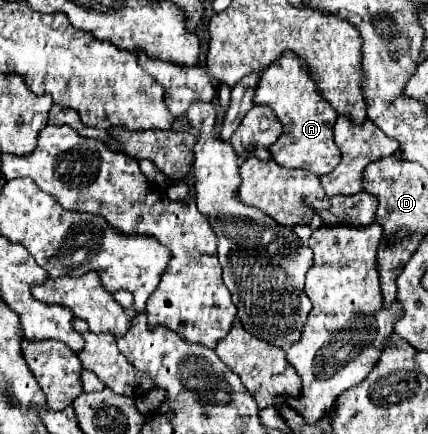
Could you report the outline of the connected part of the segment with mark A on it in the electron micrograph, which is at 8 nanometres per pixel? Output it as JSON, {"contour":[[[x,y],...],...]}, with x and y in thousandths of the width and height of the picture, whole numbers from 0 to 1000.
{"contour":[[[666,118],[666,131],[610,164],[610,187],[591,233],[596,242],[629,242],[661,288],[661,311],[638,334],[638,366],[657,385],[713,389],[750,408],[792,380],[797,348],[778,325],[787,256],[750,224],[722,154],[685,118]]]}

